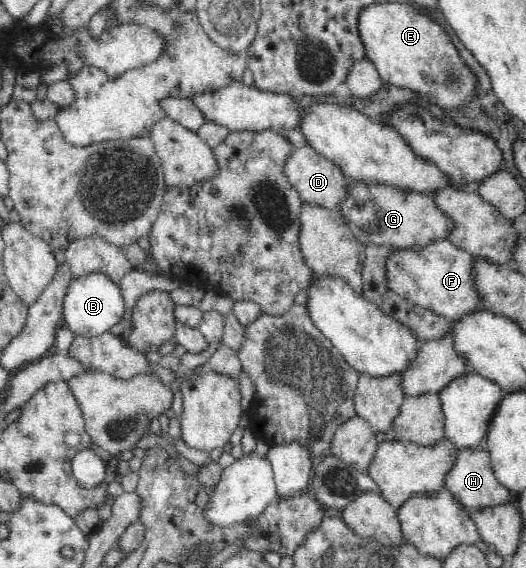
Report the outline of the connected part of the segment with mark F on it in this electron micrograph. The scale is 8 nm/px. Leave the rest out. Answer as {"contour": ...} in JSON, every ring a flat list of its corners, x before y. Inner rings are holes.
{"contour":[[449,239,434,242,422,250,400,249,388,260,390,289,408,301,446,317,450,322,460,322,466,315,485,308,485,298,478,293,473,276,476,257,454,246]]}

